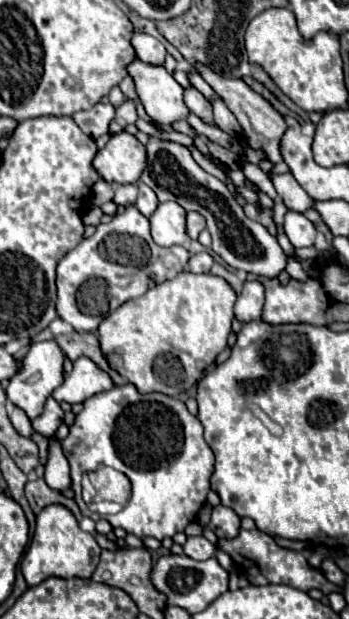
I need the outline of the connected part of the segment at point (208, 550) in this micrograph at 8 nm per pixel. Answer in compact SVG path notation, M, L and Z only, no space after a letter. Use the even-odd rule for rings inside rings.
M203 536L187 538L183 550L193 560L207 560L207 558L211 558L215 554L215 546L207 538L203 538Z

